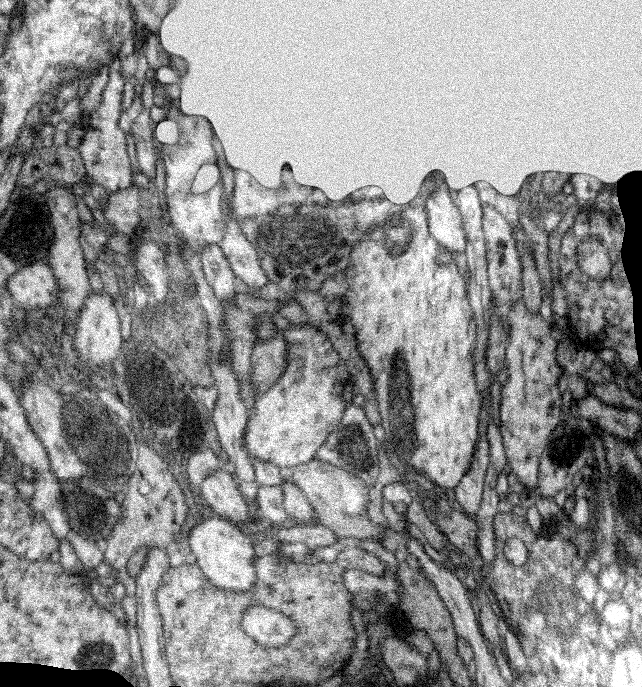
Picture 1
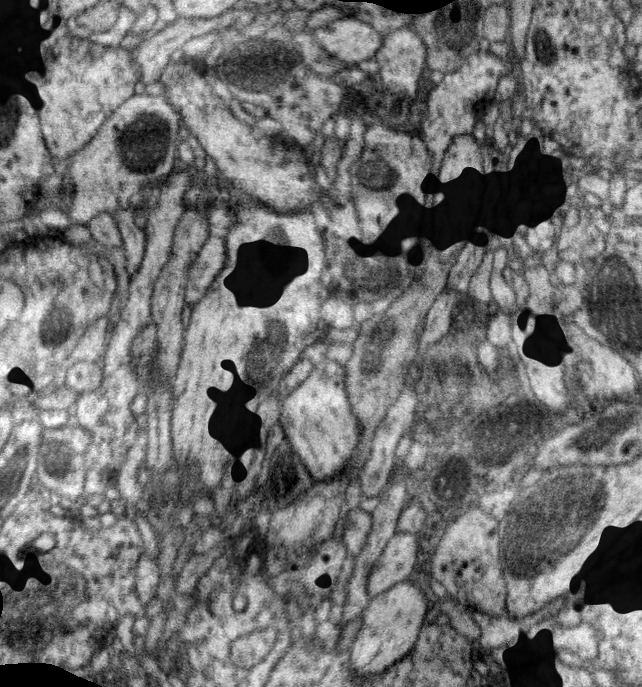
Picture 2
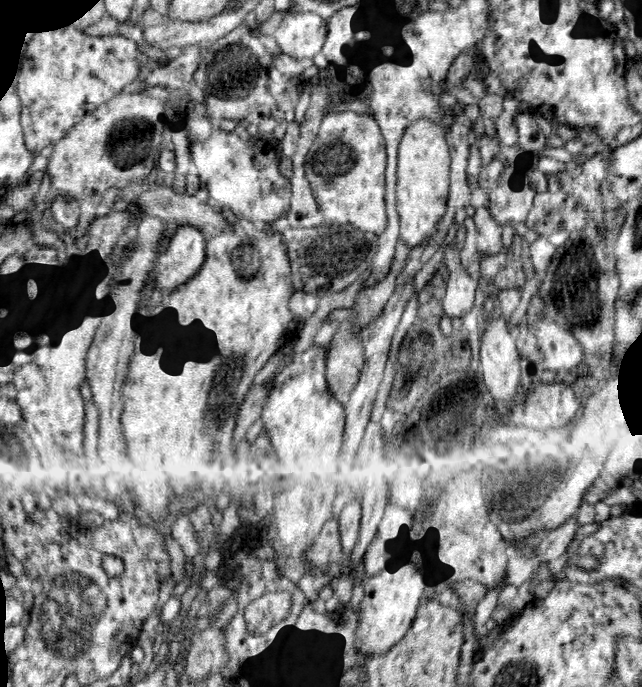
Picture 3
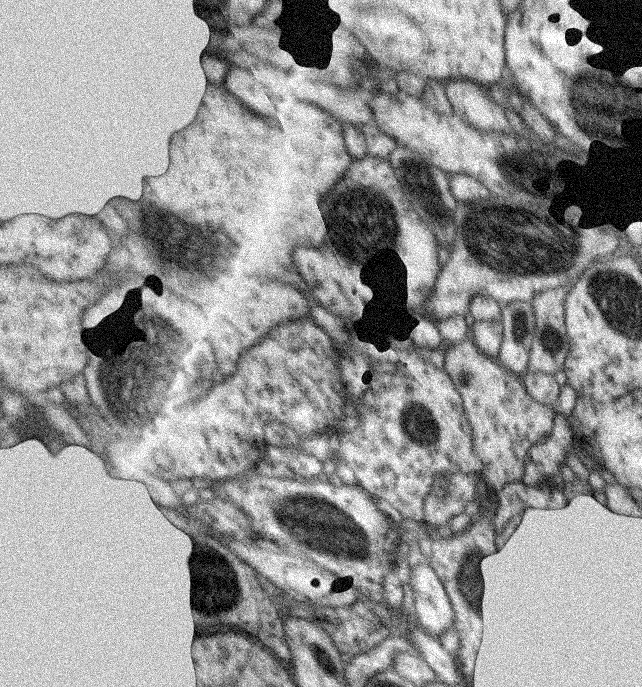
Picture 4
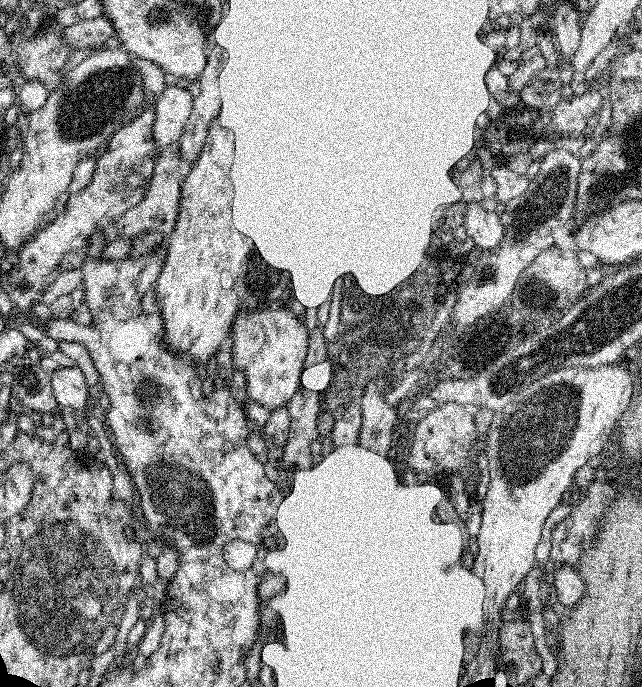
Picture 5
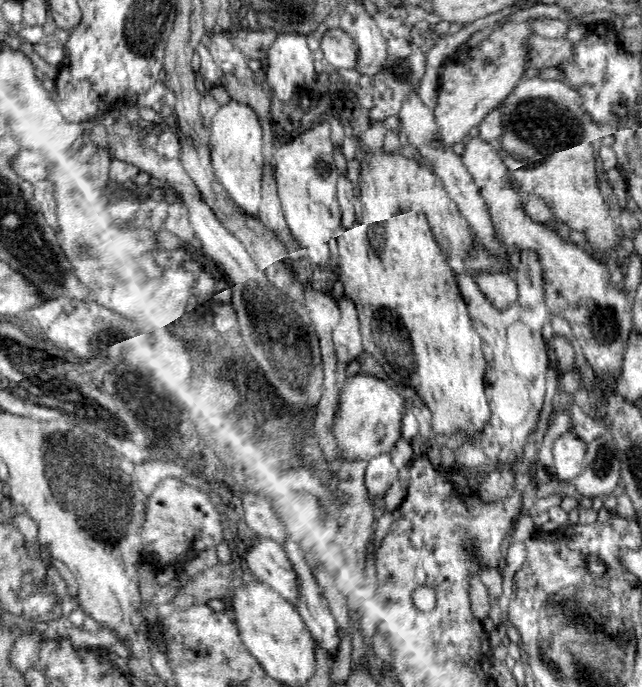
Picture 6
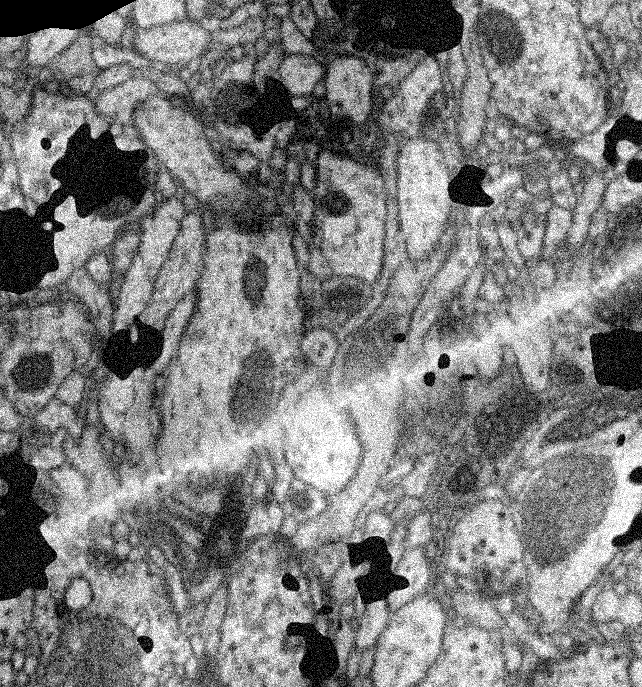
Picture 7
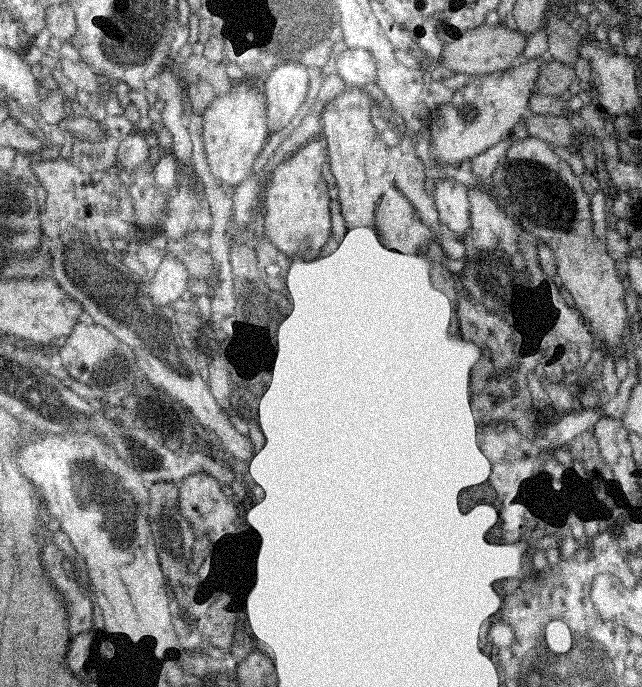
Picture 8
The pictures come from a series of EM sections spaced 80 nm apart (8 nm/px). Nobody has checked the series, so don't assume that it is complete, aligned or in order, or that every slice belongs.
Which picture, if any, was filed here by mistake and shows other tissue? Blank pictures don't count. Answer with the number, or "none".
4

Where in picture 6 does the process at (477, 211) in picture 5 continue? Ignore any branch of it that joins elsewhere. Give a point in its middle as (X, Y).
(165, 296)

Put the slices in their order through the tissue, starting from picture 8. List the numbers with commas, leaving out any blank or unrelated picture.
8, 5, 6, 7, 2, 3, 1

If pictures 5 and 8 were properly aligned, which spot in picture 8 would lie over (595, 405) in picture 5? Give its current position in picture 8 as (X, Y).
(50, 474)

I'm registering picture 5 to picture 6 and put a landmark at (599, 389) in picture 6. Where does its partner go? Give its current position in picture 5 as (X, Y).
(27, 329)

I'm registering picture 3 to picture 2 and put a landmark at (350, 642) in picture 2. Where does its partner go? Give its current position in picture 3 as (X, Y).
(347, 630)

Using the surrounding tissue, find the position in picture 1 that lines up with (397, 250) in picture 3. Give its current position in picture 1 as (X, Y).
(224, 238)

